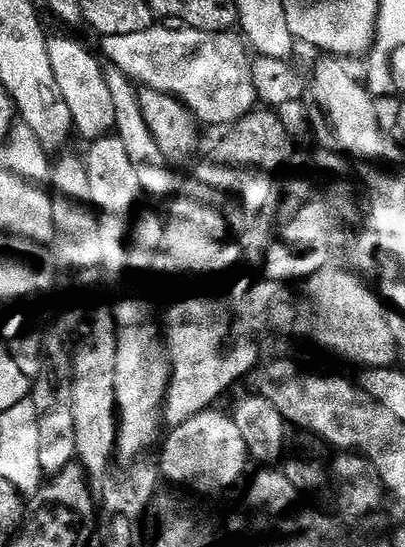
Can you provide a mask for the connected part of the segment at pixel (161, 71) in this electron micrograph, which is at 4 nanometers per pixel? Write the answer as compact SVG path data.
M155 25L140 33L120 33L101 36L101 54L111 66L120 69L135 84L145 85L155 91L174 95L190 108L195 118L203 124L222 123L229 125L243 119L249 111L255 110L259 102L258 90L254 84L254 59L252 48L237 30L201 31L181 25Z

